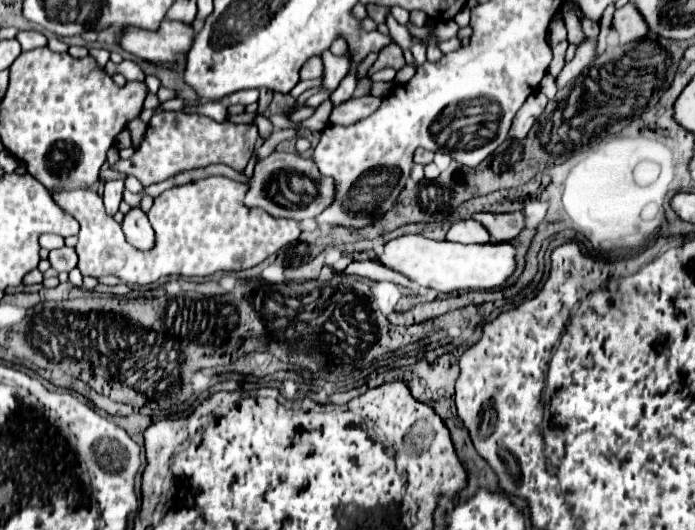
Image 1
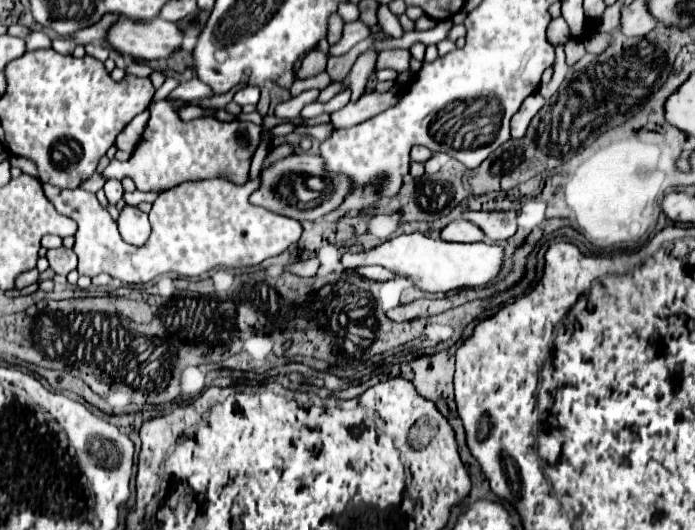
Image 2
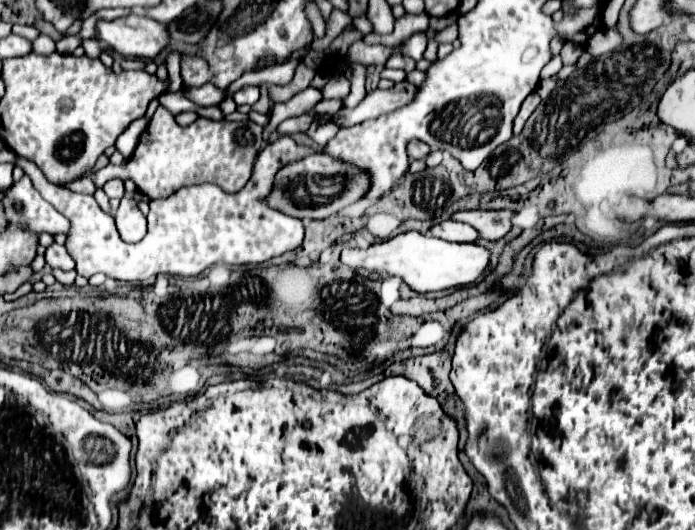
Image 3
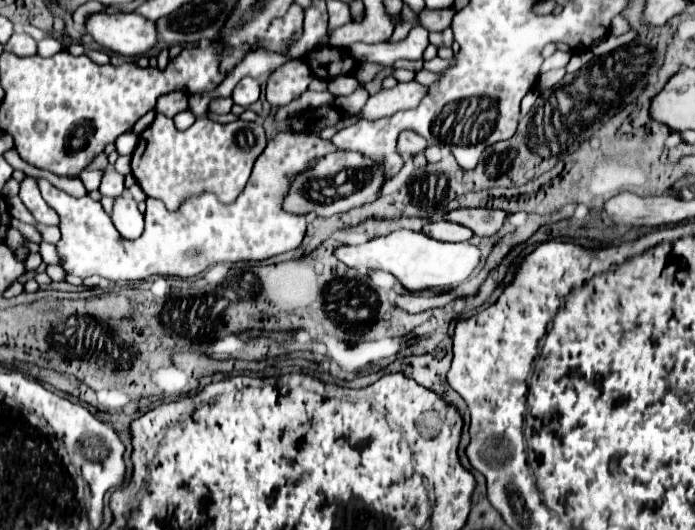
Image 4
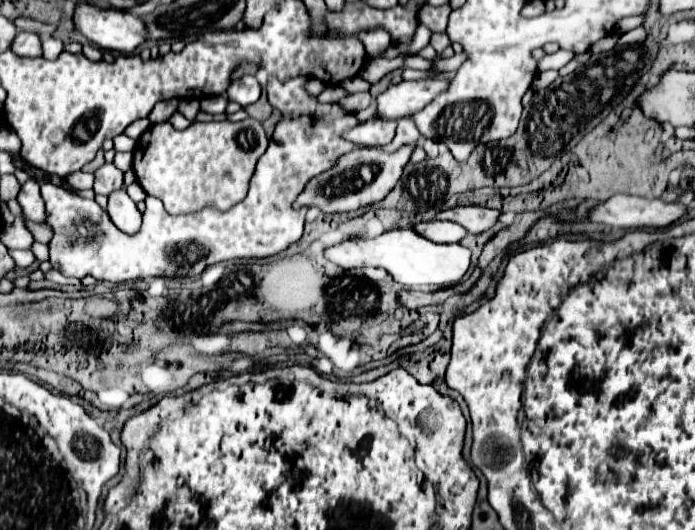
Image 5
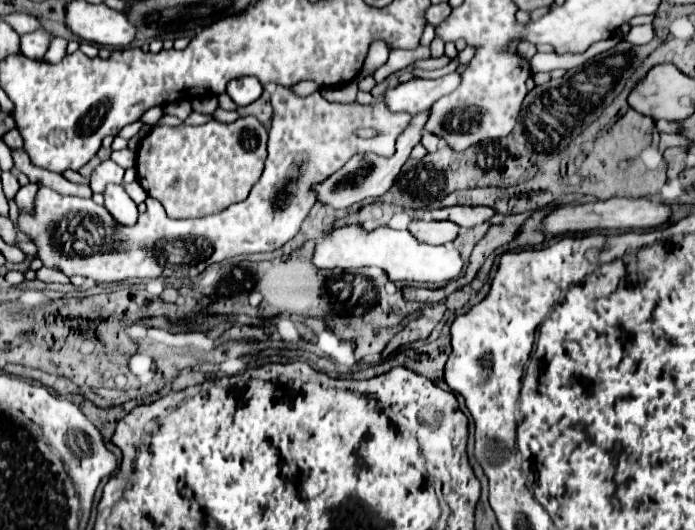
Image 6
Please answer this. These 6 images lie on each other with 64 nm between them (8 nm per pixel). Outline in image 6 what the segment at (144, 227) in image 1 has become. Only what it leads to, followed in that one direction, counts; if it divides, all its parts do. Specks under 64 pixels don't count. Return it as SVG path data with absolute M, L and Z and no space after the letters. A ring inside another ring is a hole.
M108 184L102 192L106 210L120 222L120 224L136 224L138 220L138 208L134 200L126 194L124 186L120 184Z

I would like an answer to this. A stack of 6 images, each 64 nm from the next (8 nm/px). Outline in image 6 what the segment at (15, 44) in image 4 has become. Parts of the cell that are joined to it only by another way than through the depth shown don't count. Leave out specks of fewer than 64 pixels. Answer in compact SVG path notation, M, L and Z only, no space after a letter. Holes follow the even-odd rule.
M38 28L36 32L30 32L30 34L24 34L22 36L22 54L32 58L32 60L42 60L42 56L46 54L48 46L50 46L50 40L54 36L44 30L44 28Z

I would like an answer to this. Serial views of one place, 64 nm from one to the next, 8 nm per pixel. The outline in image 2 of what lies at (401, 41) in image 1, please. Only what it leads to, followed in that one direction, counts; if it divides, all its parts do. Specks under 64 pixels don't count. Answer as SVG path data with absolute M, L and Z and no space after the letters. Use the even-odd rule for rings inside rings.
M378 4L376 18L378 18L378 26L382 28L382 32L386 32L386 34L390 34L390 36L394 36L394 38L400 38L400 36L404 34L404 30L402 30L402 26L400 26L398 18L390 12L390 8L388 8L388 6Z

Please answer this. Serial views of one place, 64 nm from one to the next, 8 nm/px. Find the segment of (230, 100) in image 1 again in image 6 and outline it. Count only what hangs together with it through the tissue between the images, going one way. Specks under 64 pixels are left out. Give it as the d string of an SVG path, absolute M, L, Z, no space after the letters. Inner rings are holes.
M246 76L246 78L236 78L228 82L226 88L228 96L236 102L236 106L248 106L254 100L260 98L262 94L262 84L260 80L256 80L254 76Z

